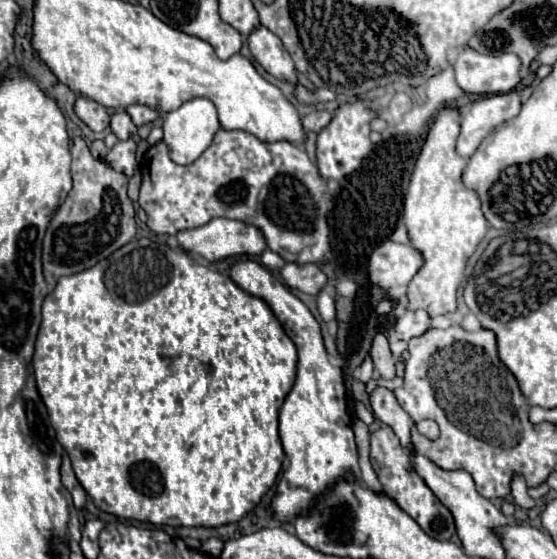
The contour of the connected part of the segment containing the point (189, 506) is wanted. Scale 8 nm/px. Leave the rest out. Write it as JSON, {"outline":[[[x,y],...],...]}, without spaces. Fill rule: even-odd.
{"outline":[[[138,239],[136,243],[126,243],[92,269],[60,277],[42,305],[42,325],[32,365],[37,389],[48,409],[52,427],[56,429],[56,437],[70,459],[74,457],[74,473],[80,485],[92,497],[96,507],[106,513],[154,525],[220,527],[240,521],[248,511],[252,511],[260,503],[262,495],[274,485],[282,469],[284,449],[278,437],[278,409],[296,377],[296,345],[284,333],[266,301],[242,291],[228,275],[206,265],[198,265],[184,251],[174,251],[164,243],[158,245],[148,239]],[[134,251],[138,251],[140,261],[136,273]]]}

